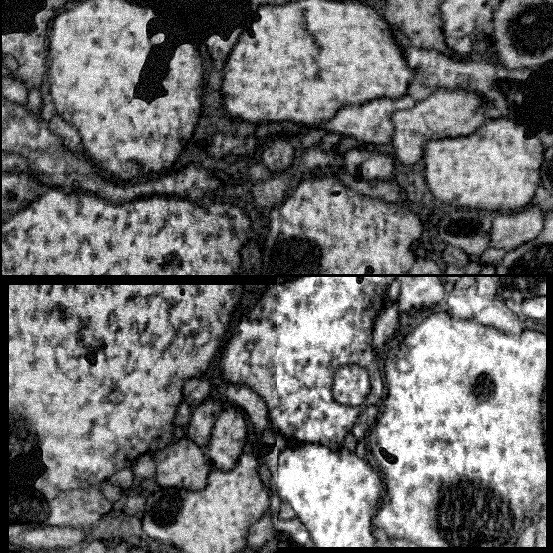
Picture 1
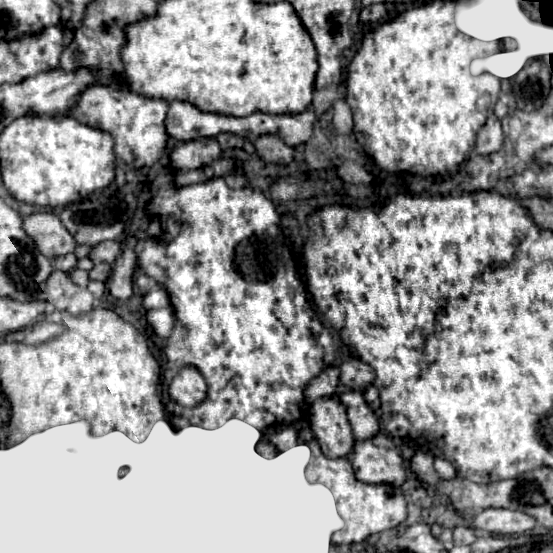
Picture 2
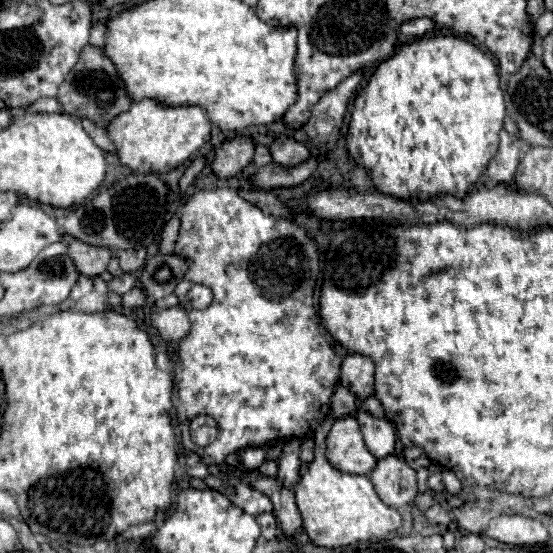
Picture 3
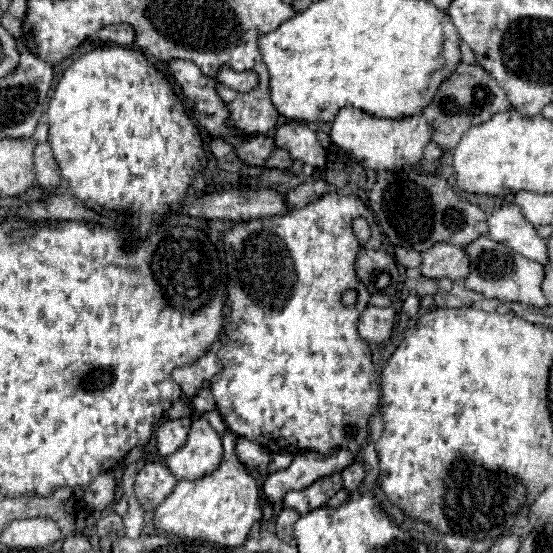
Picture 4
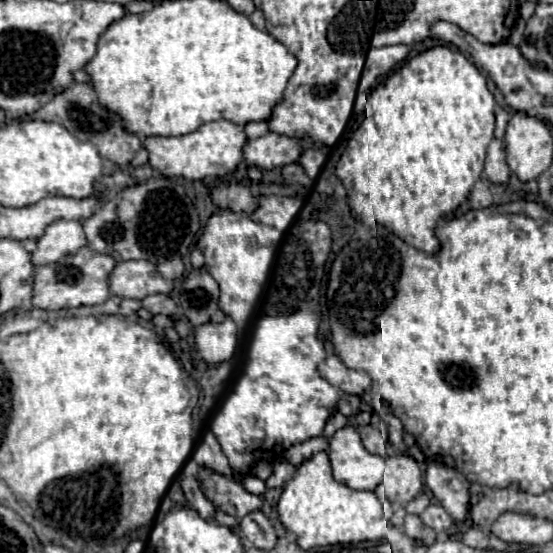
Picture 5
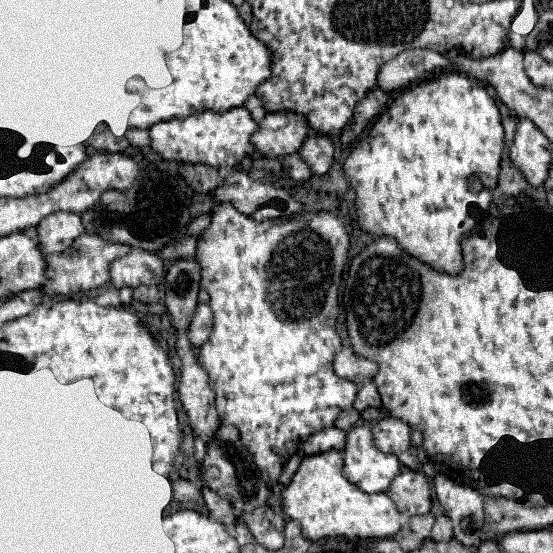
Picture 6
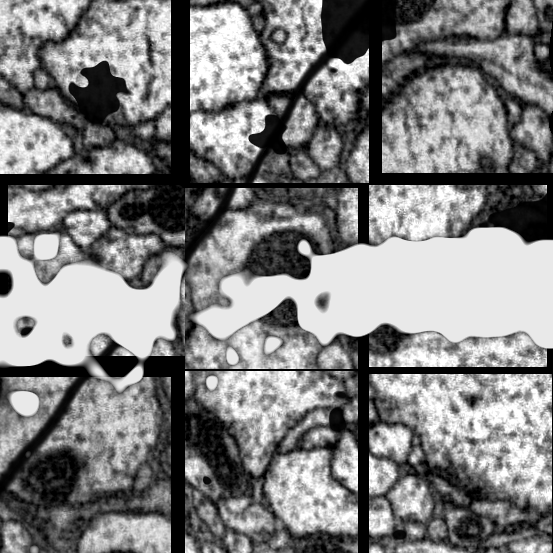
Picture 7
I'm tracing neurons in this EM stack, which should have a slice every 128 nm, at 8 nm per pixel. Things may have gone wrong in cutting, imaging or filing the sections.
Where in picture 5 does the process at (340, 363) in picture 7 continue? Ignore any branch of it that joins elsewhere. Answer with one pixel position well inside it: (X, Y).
(350, 382)

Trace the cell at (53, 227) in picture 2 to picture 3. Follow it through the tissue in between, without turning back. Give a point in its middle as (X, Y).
(90, 260)

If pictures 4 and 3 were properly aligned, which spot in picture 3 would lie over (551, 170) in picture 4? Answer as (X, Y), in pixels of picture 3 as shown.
(1, 170)

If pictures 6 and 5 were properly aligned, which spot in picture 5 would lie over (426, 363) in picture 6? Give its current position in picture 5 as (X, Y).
(417, 352)

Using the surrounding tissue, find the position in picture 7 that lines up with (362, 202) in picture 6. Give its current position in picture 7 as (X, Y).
(346, 201)

